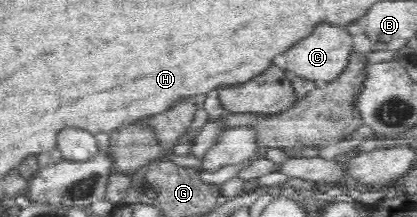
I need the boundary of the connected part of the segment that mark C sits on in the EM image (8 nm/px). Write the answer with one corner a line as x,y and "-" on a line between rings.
322,23
304,39
294,44
282,53
286,59
286,70
289,74
293,73
312,79
319,83
324,83
336,79
340,73
347,69
351,62
352,35
346,30
345,25
334,25
334,23

